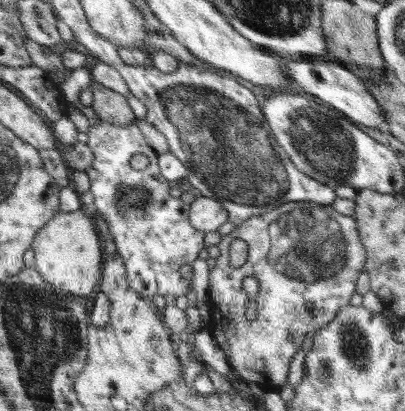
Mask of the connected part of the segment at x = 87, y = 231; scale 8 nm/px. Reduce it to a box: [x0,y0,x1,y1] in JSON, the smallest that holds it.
[34,211,103,315]

